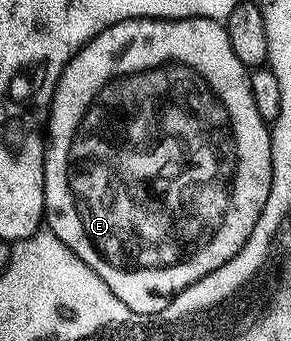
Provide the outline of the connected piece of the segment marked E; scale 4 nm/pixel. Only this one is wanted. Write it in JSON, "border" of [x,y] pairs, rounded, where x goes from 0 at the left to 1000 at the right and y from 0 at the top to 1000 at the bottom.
{"border":[[[447,53],[416,70],[388,70],[375,82],[361,82],[361,94],[347,94],[330,111],[306,117],[265,150],[251,164],[251,176],[237,176],[237,188],[203,226],[203,243],[175,296],[168,355],[155,372],[148,501],[155,504],[155,598],[148,613],[155,619],[158,672],[189,686],[196,704],[210,704],[210,716],[223,716],[344,824],[357,827],[375,845],[375,856],[388,868],[402,868],[402,880],[416,880],[416,891],[430,891],[430,903],[443,903],[457,915],[474,921],[536,921],[553,915],[553,903],[567,903],[584,891],[591,874],[615,853],[632,850],[649,833],[691,821],[691,809],[718,809],[718,798],[759,786],[759,774],[801,762],[801,751],[814,751],[814,739],[828,739],[842,704],[856,704],[856,692],[897,633],[897,610],[911,610],[911,587],[924,587],[924,551],[931,548],[931,519],[938,516],[938,469],[931,466],[931,384],[921,361],[904,355],[897,328],[883,328],[883,305],[869,305],[863,223],[852,196],[835,194],[828,176],[814,176],[811,158],[801,155],[801,141],[787,132],[787,94],[777,73],[735,53],[605,53],[598,59],[570,53]]]}

